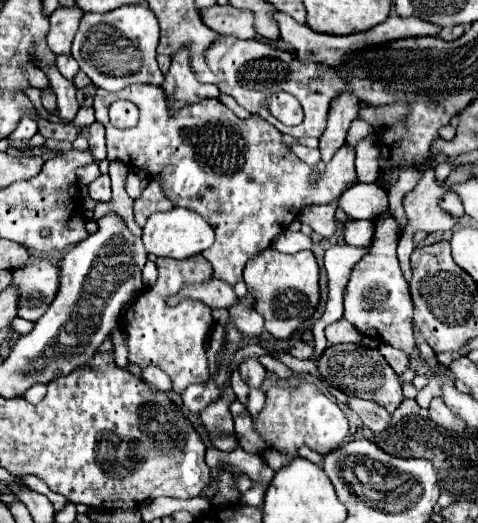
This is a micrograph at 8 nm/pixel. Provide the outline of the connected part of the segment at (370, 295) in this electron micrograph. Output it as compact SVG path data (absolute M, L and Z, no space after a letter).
M388 212L380 214L376 218L372 250L354 266L350 282L344 290L344 318L352 322L364 336L378 338L380 342L404 350L410 356L410 368L416 370L418 374L426 374L428 368L422 364L422 358L412 356L412 350L416 348L412 332L412 300L408 292L408 282L404 280L396 260L396 240L398 240L396 222Z

